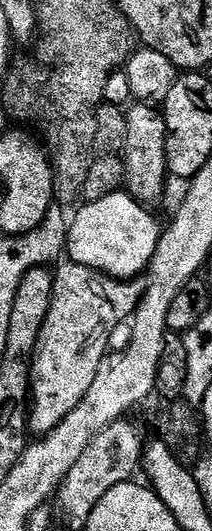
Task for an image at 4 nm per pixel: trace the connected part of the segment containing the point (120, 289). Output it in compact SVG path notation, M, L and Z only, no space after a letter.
M62 262L54 272L54 297L50 299L48 318L40 330L38 345L32 361L38 367L38 428L35 437L46 436L92 390L96 370L107 356L110 335L117 324L131 319L142 299L144 288L141 283L117 280L96 269L71 262Z

